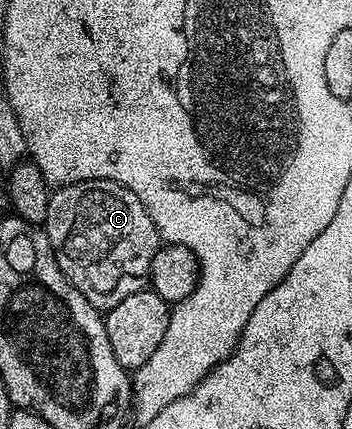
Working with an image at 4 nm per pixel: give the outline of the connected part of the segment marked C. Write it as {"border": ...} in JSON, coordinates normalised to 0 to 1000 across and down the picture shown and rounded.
{"border":[[[318,420],[168,434],[136,466],[125,534],[188,650],[284,727],[341,709],[375,681],[418,674],[418,641],[455,557],[432,503],[364,438]]]}

